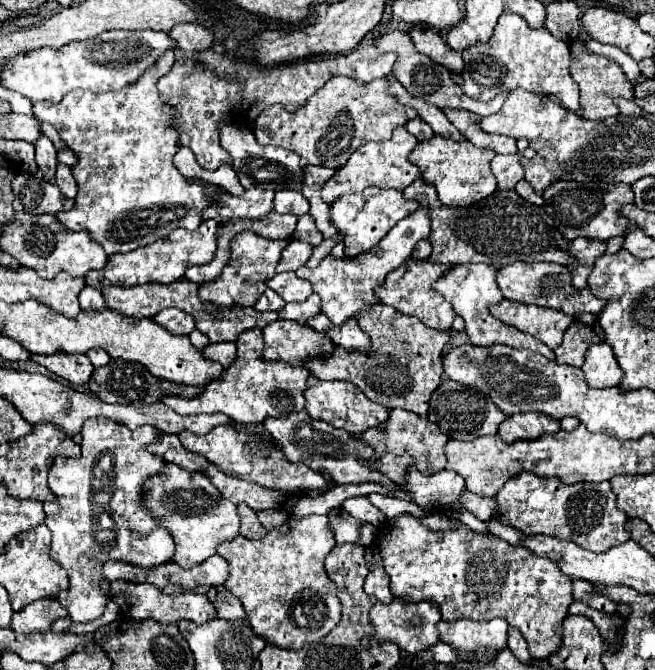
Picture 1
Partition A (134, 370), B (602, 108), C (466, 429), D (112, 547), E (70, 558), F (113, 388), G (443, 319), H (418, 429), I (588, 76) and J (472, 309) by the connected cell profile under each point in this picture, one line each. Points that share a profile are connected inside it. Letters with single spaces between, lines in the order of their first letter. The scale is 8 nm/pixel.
A F
B I
C
D E
G
H
J

